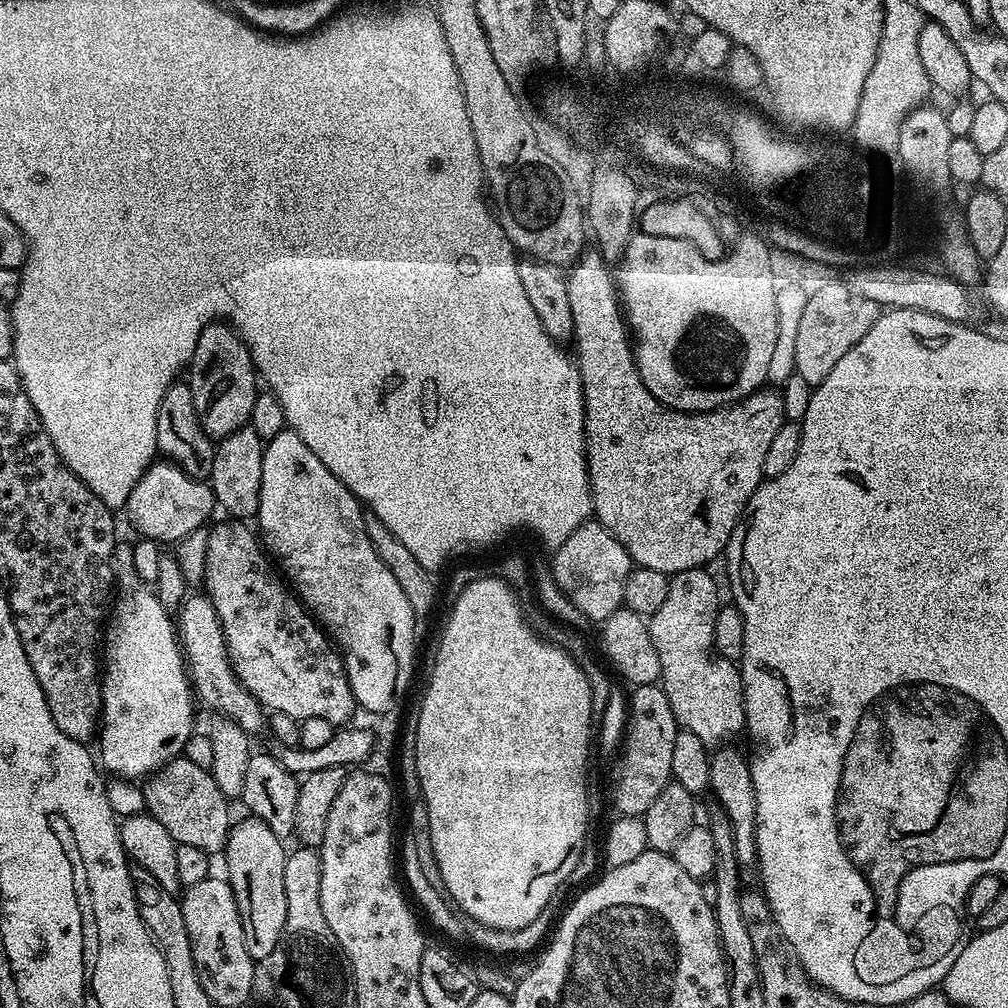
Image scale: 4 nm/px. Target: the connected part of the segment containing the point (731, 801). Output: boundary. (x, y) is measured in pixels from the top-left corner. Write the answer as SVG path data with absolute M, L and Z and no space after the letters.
M720 746L710 756L710 792L716 795L718 803L724 807L722 816L728 820L733 834L734 854L741 877L755 877L758 872L758 846L756 845L756 795L754 780L748 765L749 757L732 746Z

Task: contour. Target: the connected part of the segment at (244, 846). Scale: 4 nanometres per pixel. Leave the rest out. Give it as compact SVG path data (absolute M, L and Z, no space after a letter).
M248 814L245 820L231 825L228 844L224 847L222 859L228 863L226 879L234 890L242 926L246 934L246 950L250 950L253 960L264 962L272 955L282 938L286 926L286 878L284 877L284 857L281 837L266 826L258 817Z

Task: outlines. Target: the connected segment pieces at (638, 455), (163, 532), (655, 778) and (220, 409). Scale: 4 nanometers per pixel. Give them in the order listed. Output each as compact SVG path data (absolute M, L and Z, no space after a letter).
M585 250L567 269L566 294L570 298L570 314L574 314L574 326L572 327L572 340L576 344L574 359L576 369L580 371L580 381L584 391L584 446L588 454L588 481L592 487L592 510L595 519L604 525L618 542L630 554L633 565L649 568L650 570L662 571L667 574L675 574L691 568L704 568L708 566L715 556L719 557L728 547L728 539L744 514L744 507L754 494L754 490L765 479L762 470L762 462L766 458L766 450L770 447L770 441L774 438L778 422L785 419L784 401L781 393L761 390L754 392L743 400L737 400L735 404L723 408L716 408L712 412L674 412L671 408L665 408L659 404L646 390L646 386L640 380L640 372L636 369L635 359L630 358L630 344L624 340L616 340L626 332L626 320L622 315L622 306L618 301L618 292L614 285L614 276L610 271L610 264L603 259L596 250Z
M169 460L161 461L153 461L135 484L125 504L124 514L142 535L156 542L176 544L207 525L206 520L216 510L215 497L211 485L203 479L186 474L179 465Z
M659 683L637 684L631 689L630 699L627 701L627 729L623 735L620 769L616 776L616 812L622 816L643 817L646 810L650 810L650 802L662 794L662 790L672 780L672 763L674 762L674 742L678 725L674 718L674 710L670 710L670 698L664 693Z
M217 318L196 336L192 362L186 369L186 382L194 394L194 410L198 410L206 435L223 438L251 421L258 395L256 380L258 384L252 356L231 323Z

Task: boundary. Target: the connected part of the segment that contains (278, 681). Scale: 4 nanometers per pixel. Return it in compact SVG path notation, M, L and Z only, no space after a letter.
M228 523L232 524L212 524L207 529L208 541L202 584L203 587L208 587L205 588L206 595L212 600L214 610L222 622L226 650L236 677L243 682L245 690L249 691L265 709L290 714L297 722L306 718L326 718L326 722L340 726L351 721L348 719L351 718L352 711L357 711L358 705L350 690L348 671L344 668L341 653L334 647L325 629L313 619L308 609L290 591L289 585L266 555L257 533L253 529L252 533L244 525L247 523Z

